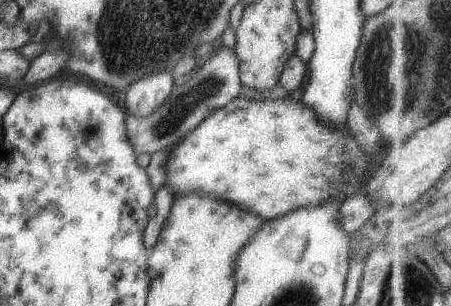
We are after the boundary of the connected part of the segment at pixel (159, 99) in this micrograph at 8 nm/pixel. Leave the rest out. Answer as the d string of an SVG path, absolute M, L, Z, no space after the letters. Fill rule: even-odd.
M170 70L133 81L122 90L128 113L137 113L141 117L148 116L152 110L160 108L160 104L168 98L173 86Z

